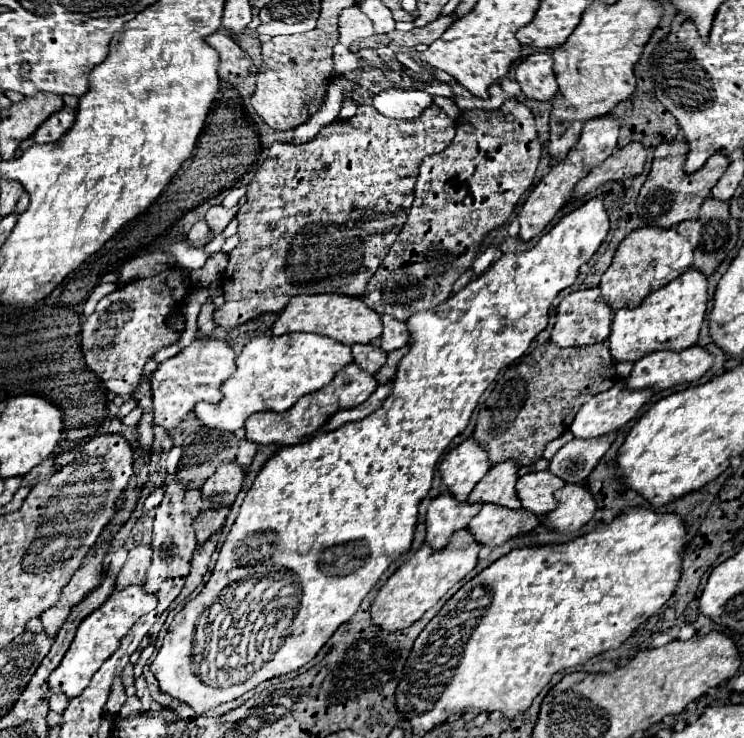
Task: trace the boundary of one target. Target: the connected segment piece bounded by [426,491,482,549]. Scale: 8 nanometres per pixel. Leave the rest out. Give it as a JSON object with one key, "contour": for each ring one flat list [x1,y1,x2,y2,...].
{"contour":[[448,491,440,493,436,499,432,499,426,515,426,543,434,549,444,549,450,535,458,529,468,527,470,519,480,511,482,503,470,503,454,499]]}

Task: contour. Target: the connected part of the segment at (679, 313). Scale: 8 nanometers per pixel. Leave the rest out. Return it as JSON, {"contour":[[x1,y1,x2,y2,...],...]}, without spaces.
{"contour":[[684,271,666,287,650,293,638,307,618,309,608,339,610,353,616,361,638,361,650,351,682,351,696,343,706,315,706,275,702,271]]}

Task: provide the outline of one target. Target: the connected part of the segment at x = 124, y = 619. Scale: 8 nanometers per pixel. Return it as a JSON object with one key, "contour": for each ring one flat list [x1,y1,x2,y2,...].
{"contour":[[130,585,120,591,114,591,96,611,92,611,86,619,82,619,76,637,66,651,62,663,54,669,54,673,48,677,48,685,52,691,62,691,68,695,68,699,80,695,88,685,92,675,100,669,100,665,118,649,120,639,128,633,128,629,136,623,138,617,152,611,158,603,158,593,148,593,144,587]]}

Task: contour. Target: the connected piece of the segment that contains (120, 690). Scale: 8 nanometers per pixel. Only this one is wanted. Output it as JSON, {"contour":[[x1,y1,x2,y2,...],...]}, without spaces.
{"contour":[[116,677,116,679,114,679,114,685,112,685,112,691,110,691,110,697,108,697,108,703,106,703,106,707,104,707,104,711,116,715,116,713,122,709,124,701,126,701,126,693,124,693,124,687,122,687,122,683,120,683,120,677]]}

